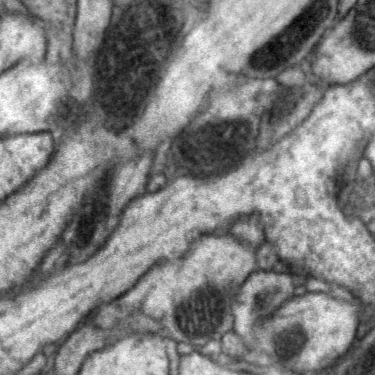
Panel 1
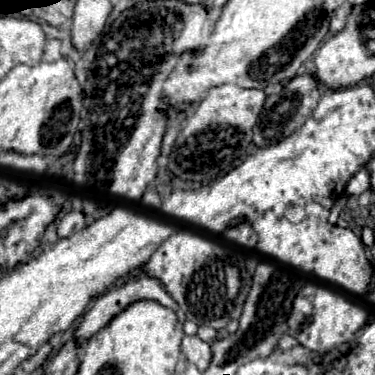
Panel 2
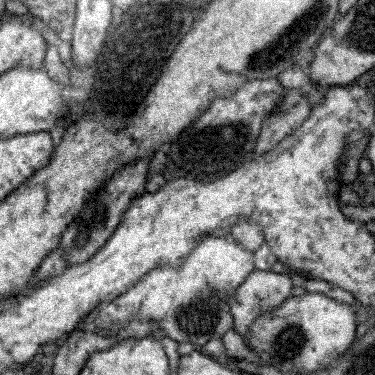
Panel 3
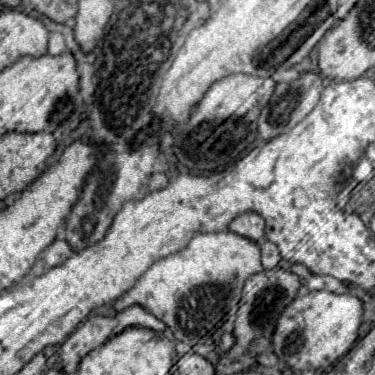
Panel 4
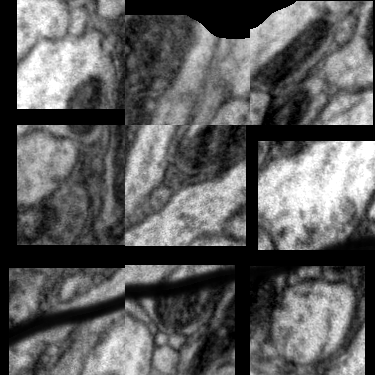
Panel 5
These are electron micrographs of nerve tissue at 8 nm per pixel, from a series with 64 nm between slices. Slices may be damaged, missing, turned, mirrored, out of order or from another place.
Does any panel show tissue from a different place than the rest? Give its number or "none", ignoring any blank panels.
none

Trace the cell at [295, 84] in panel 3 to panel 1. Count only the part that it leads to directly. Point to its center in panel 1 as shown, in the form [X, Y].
[291, 77]

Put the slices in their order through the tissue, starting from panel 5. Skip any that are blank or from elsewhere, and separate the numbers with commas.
5, 2, 4, 1, 3

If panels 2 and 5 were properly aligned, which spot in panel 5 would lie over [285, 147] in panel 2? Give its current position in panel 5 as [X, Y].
[302, 161]

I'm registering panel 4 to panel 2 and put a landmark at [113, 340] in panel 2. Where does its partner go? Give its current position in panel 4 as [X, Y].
[104, 358]

